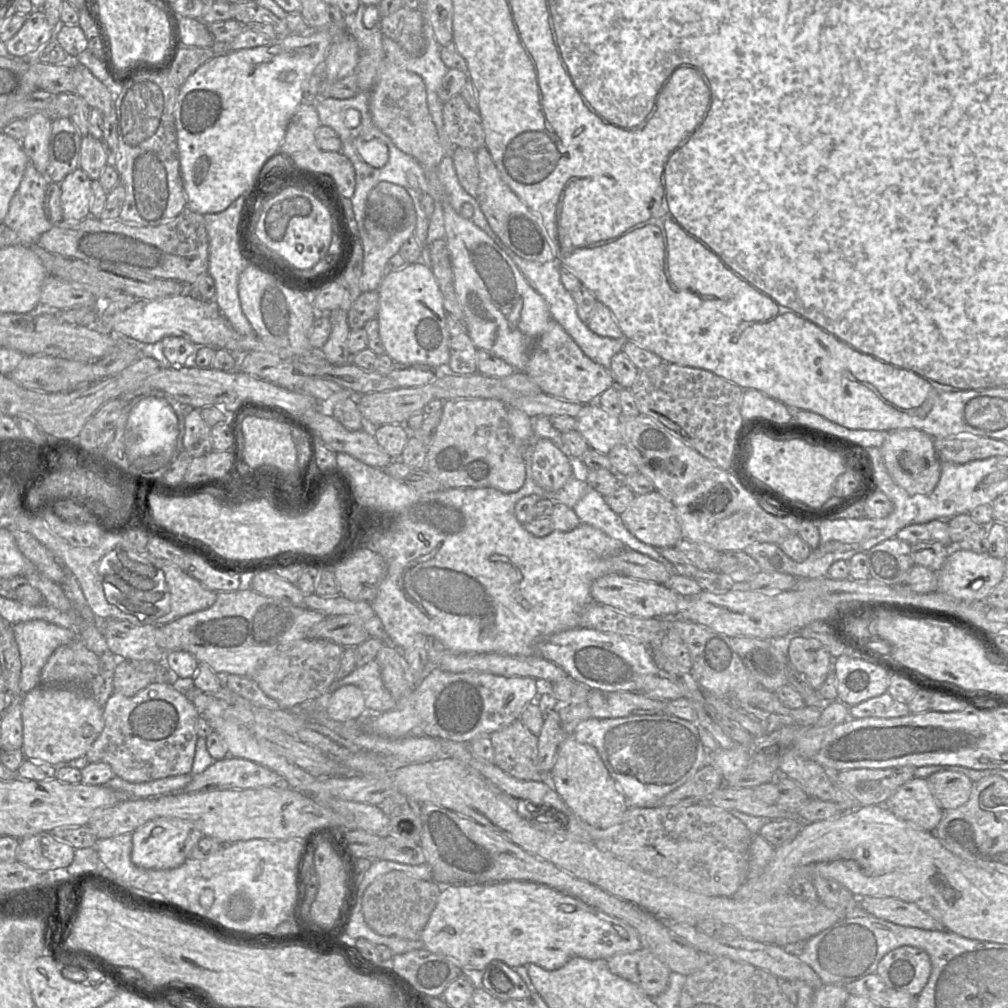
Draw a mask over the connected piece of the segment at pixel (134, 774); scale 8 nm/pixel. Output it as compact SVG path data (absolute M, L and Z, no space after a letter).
M151 683L132 697L114 692L103 705L103 716L104 729L84 757L88 764L107 763L115 777L130 783L149 782L191 772L199 738L196 724L200 714L179 687L167 683Z

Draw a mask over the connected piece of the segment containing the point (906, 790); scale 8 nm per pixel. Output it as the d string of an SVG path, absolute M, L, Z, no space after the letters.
M912 778L903 784L884 805L897 817L929 832L935 830L943 813L923 778Z

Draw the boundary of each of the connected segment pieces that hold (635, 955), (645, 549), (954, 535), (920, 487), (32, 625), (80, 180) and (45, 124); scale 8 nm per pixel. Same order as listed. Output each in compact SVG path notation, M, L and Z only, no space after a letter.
M644 948L615 954L605 962L613 974L637 985L651 998L666 989L672 973L666 964Z
M590 487L585 495L572 508L581 523L591 525L612 539L620 541L628 549L642 553L662 563L672 574L678 574L673 564L662 556L660 551L637 539L624 525L604 498Z
M959 514L947 520L952 547L977 553L985 552L983 538L985 527L976 523L969 514Z
M917 429L890 431L880 450L890 476L910 495L929 494L935 489L941 475L942 461L930 435Z
M43 620L14 624L12 629L21 660L21 694L39 686L41 670L58 647L78 639L75 629L63 628Z
M80 168L61 182L61 203L66 221L82 221L90 216L91 178Z
M35 114L26 119L27 133L20 142L29 161L44 174L49 165L49 144L52 120L42 114Z

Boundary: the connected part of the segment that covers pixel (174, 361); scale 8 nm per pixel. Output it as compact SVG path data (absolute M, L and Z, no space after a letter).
M167 336L160 342L160 347L151 348L150 353L163 368L191 365L191 356L198 346L180 336Z

